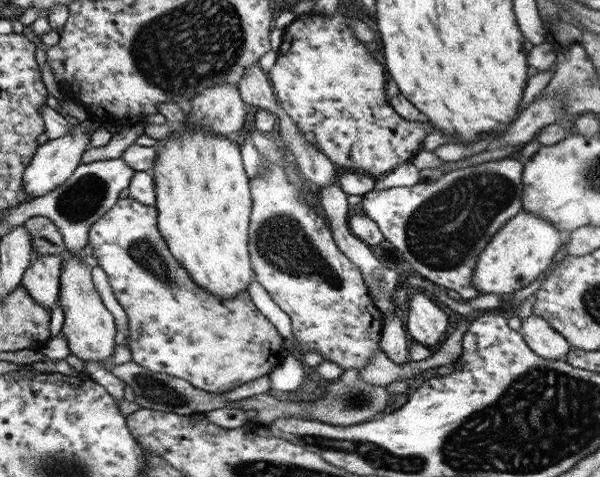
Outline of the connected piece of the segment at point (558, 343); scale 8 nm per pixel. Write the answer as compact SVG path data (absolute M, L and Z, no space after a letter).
M529 317L522 321L520 333L525 344L545 359L563 360L573 348L547 320Z

